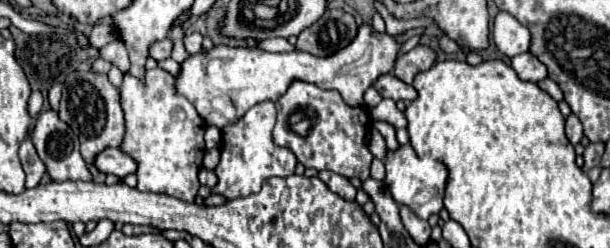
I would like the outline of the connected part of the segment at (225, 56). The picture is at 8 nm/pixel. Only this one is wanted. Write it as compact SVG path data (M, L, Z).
M366 23L358 27L358 35L350 45L328 57L314 57L304 51L268 53L262 49L214 45L210 51L194 53L180 63L180 73L176 75L176 93L184 95L196 107L200 117L218 129L238 121L256 103L278 101L286 93L286 85L290 85L292 79L310 81L322 89L336 89L348 105L364 105L364 91L380 75L386 75L394 69L400 47L402 45L398 37L378 33Z

